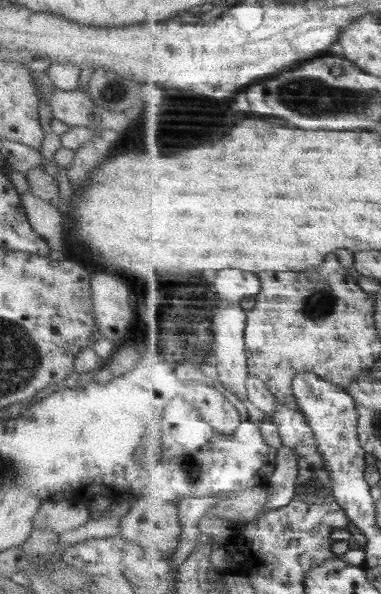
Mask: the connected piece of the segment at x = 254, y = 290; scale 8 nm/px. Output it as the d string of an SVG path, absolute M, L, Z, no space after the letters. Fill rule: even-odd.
M224 269L216 286L221 302L234 305L242 303L244 297L257 297L263 290L263 282L258 274L240 269Z

